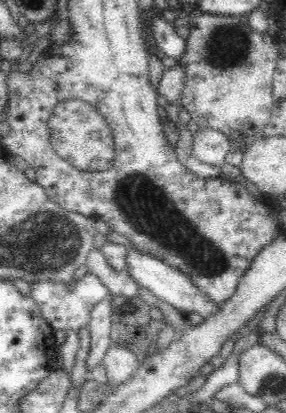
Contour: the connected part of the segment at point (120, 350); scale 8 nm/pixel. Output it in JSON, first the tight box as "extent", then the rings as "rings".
{"extent":[103,345,141,386],"rings":[[[111,345],[103,359],[109,386],[126,383],[136,373],[141,364],[136,356],[123,346]]]}

